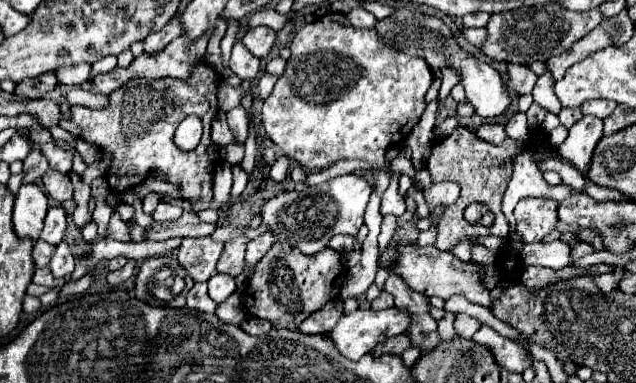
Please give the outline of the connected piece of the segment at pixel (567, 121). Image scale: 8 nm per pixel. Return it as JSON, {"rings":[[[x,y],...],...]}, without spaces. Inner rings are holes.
{"rings":[[[562,108],[562,112],[558,116],[566,128],[572,128],[582,118],[582,112],[580,112],[580,108]]]}

